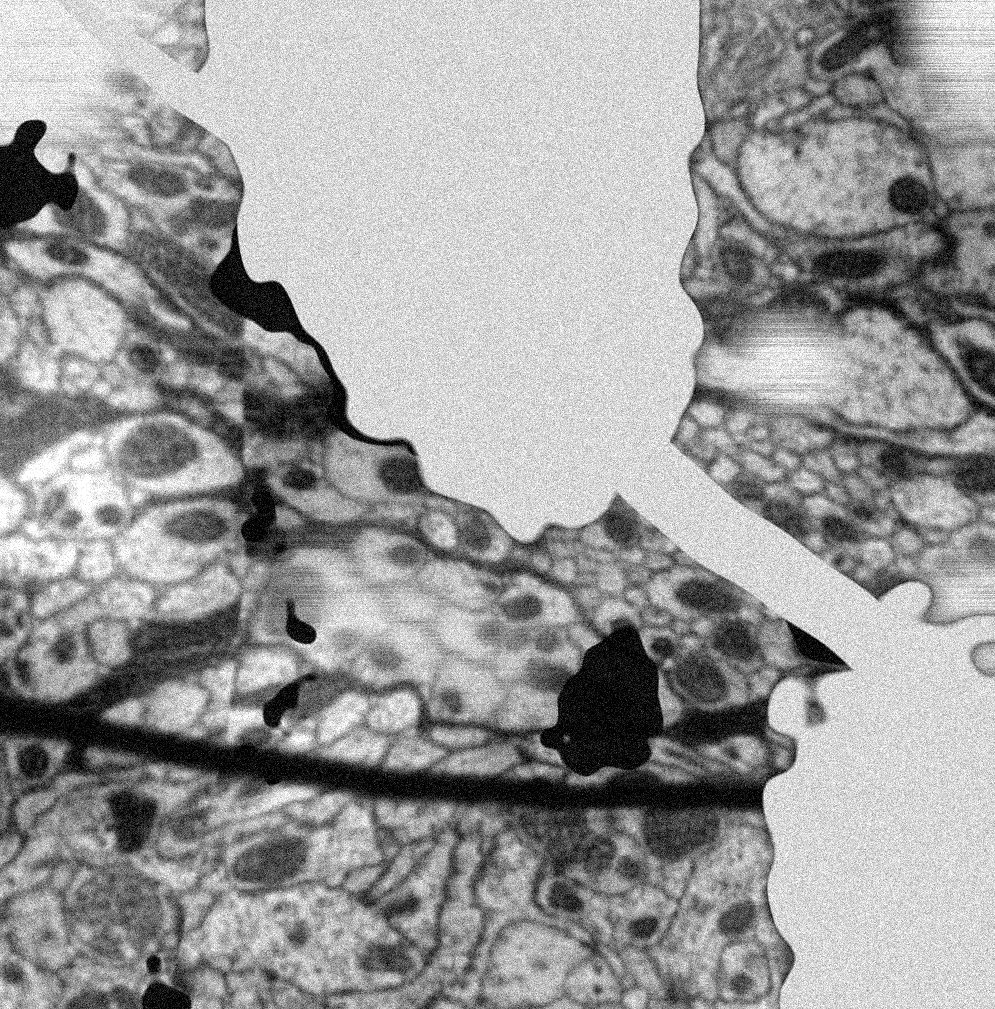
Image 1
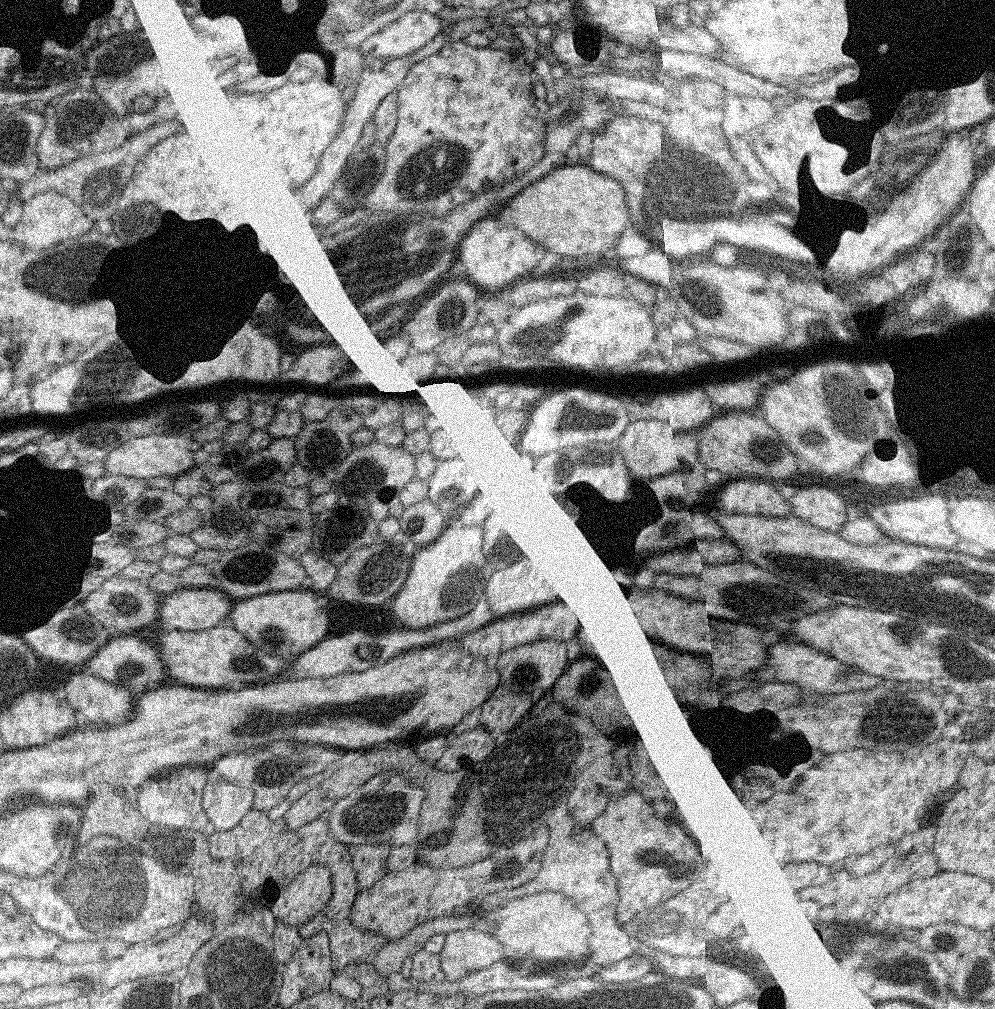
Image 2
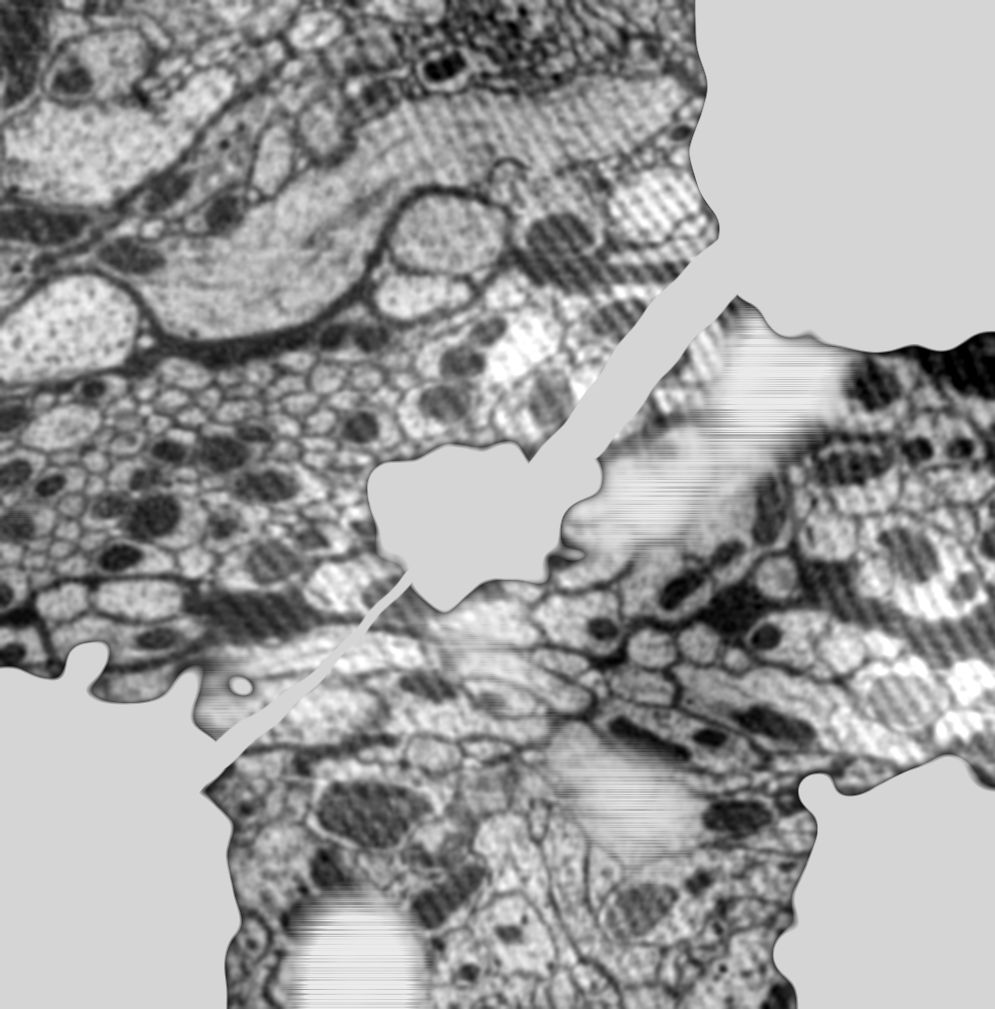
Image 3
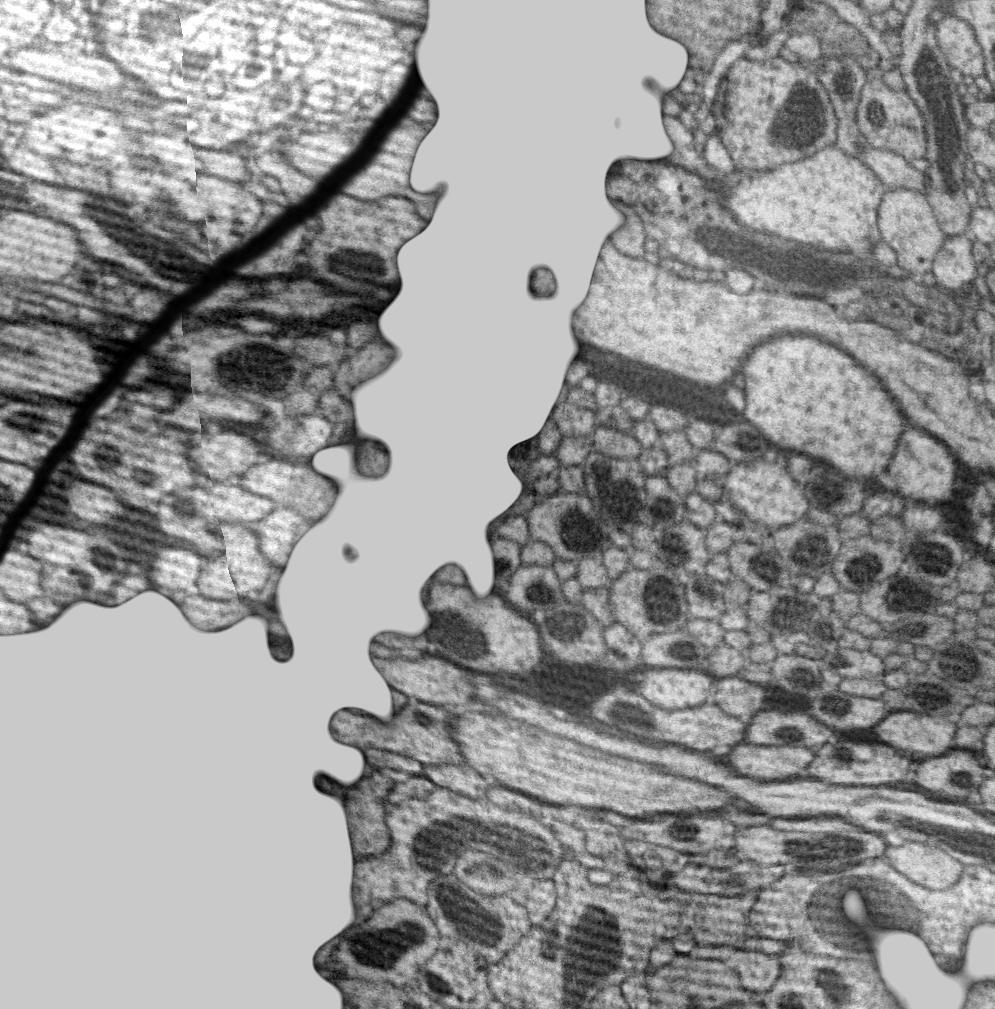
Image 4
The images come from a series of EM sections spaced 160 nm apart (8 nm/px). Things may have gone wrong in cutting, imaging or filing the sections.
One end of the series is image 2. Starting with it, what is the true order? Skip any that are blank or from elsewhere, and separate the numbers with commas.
2, 1, 3, 4

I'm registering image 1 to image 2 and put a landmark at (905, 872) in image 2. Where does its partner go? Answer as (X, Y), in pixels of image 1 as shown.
(258, 1003)

